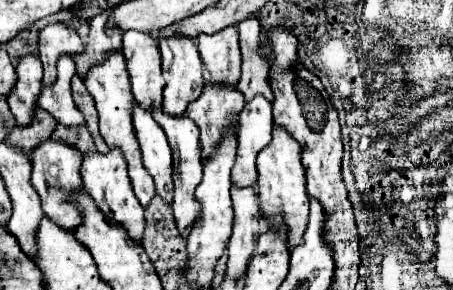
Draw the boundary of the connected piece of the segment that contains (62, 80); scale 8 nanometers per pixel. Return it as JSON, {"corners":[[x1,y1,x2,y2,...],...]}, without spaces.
{"corners":[[64,55,58,59,56,69,56,81,54,85,42,85,38,105,46,109,62,125,80,125,84,123,84,117,76,109,70,91,70,79,76,75,76,65,68,55]]}

